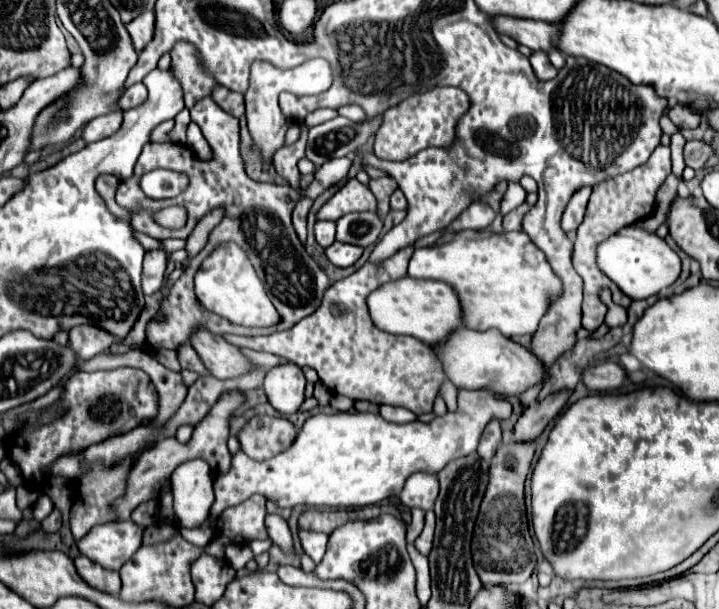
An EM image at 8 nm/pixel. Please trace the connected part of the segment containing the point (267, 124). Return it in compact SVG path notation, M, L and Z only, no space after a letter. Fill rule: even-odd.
M313 58L307 60L305 64L291 68L291 70L279 70L275 66L271 66L269 62L255 62L251 66L251 80L249 80L249 90L245 92L245 106L247 106L247 124L249 124L249 132L253 138L255 148L259 150L261 162L263 162L263 170L267 172L271 168L271 158L273 154L285 146L285 132L289 128L281 108L277 106L277 96L287 90L287 92L295 92L295 94L321 94L331 86L331 66L327 64L327 60L321 58Z

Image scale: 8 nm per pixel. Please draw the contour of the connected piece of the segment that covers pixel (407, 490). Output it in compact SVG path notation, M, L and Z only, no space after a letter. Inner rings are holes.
M415 472L407 478L399 498L405 506L413 508L419 506L423 510L433 508L433 502L439 494L439 482L435 474L427 474L427 472Z

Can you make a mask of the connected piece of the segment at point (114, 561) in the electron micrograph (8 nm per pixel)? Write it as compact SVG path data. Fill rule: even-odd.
M133 520L99 524L79 542L79 550L103 568L119 570L139 550L143 532Z

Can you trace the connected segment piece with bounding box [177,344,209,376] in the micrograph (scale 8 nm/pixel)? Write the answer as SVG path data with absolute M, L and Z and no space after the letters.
M183 344L177 352L179 352L179 362L181 362L181 366L183 366L185 370L193 370L193 372L197 372L199 376L209 376L205 364L199 360L199 356L197 356L197 352L193 350L191 344Z

